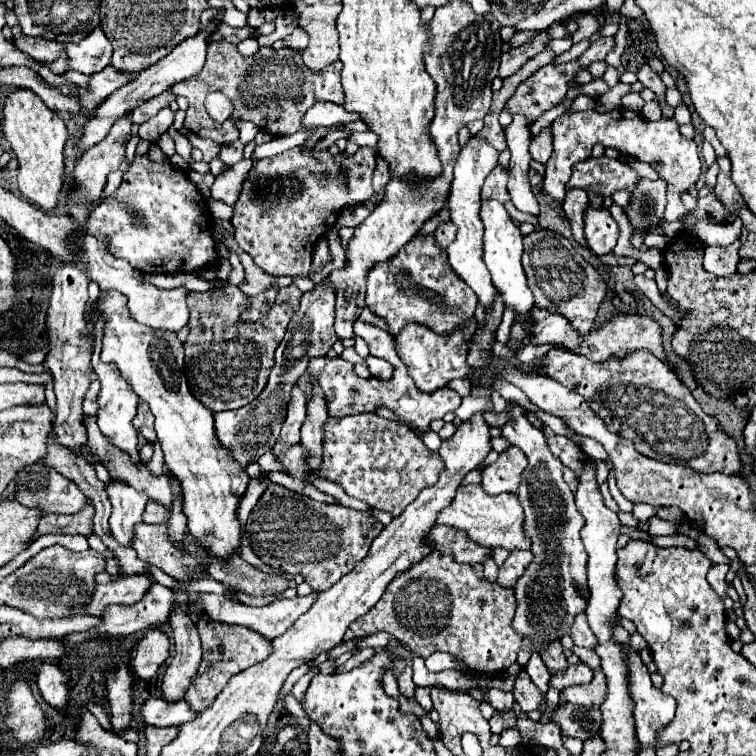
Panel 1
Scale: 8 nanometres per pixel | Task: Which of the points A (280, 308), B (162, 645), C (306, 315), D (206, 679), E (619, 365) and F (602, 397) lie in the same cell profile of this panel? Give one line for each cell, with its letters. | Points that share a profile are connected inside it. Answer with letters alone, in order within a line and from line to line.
A
B
C
D
E F

